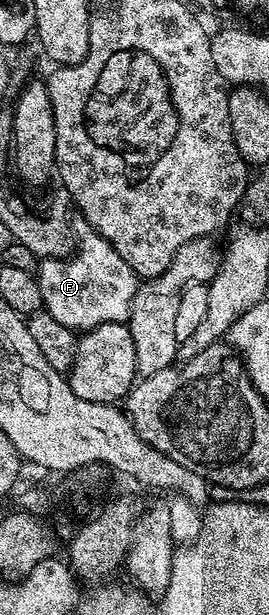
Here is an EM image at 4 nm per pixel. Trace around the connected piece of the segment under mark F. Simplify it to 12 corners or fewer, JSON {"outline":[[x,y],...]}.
{"outline":[[87,221],[35,270],[43,312],[74,331],[127,322],[135,271]]}

